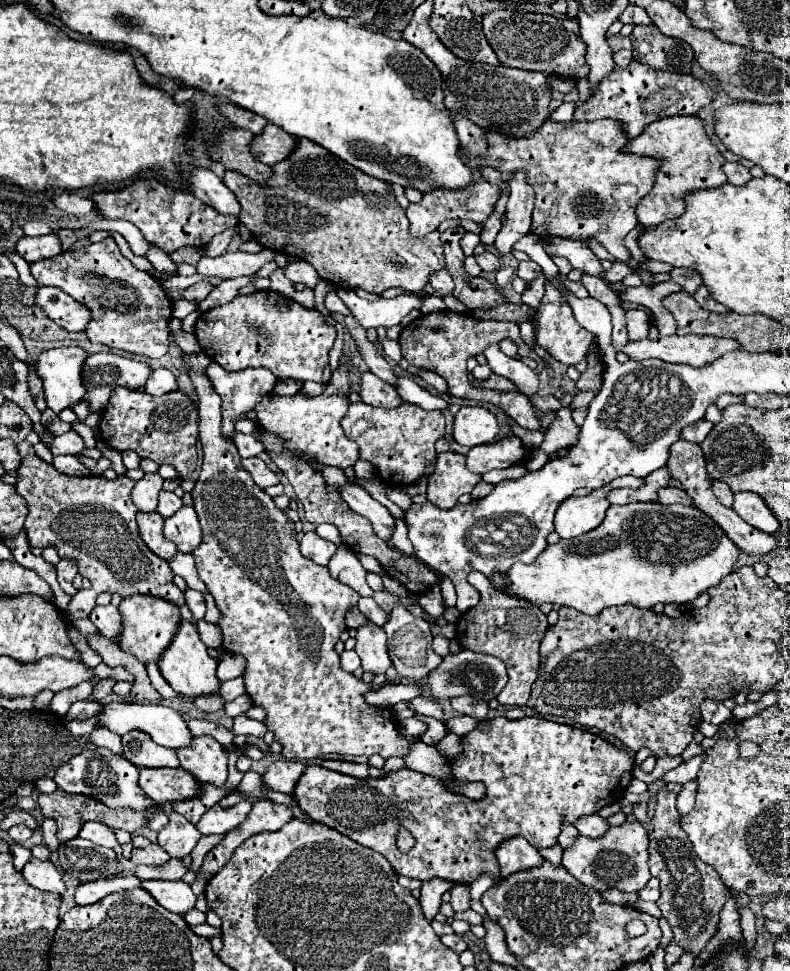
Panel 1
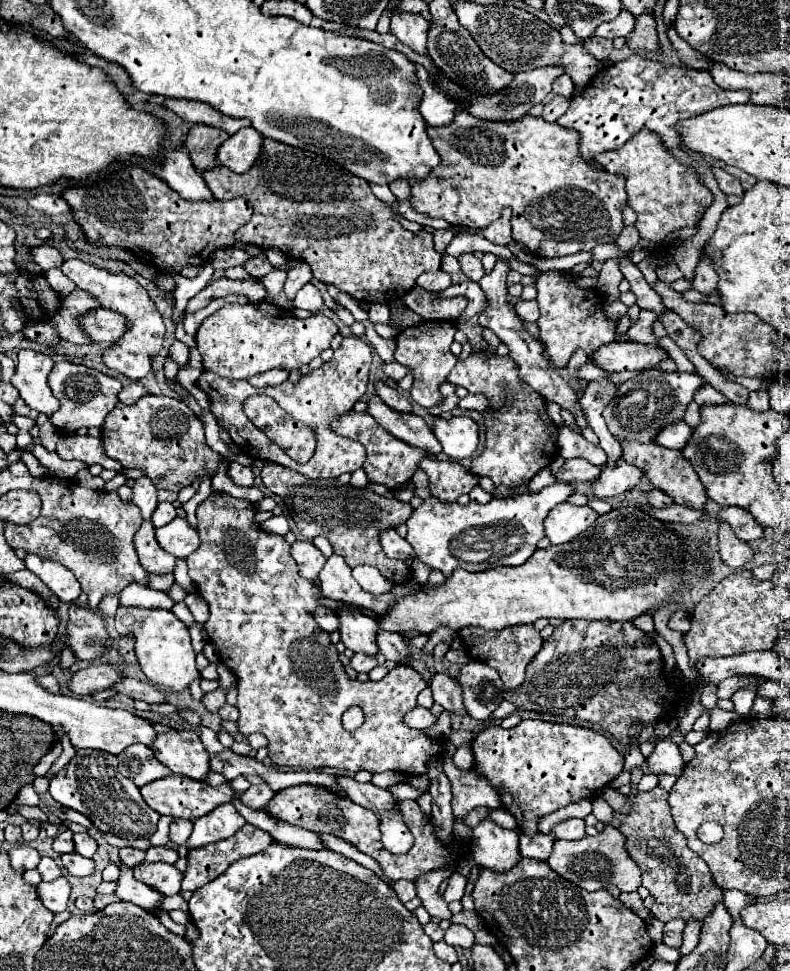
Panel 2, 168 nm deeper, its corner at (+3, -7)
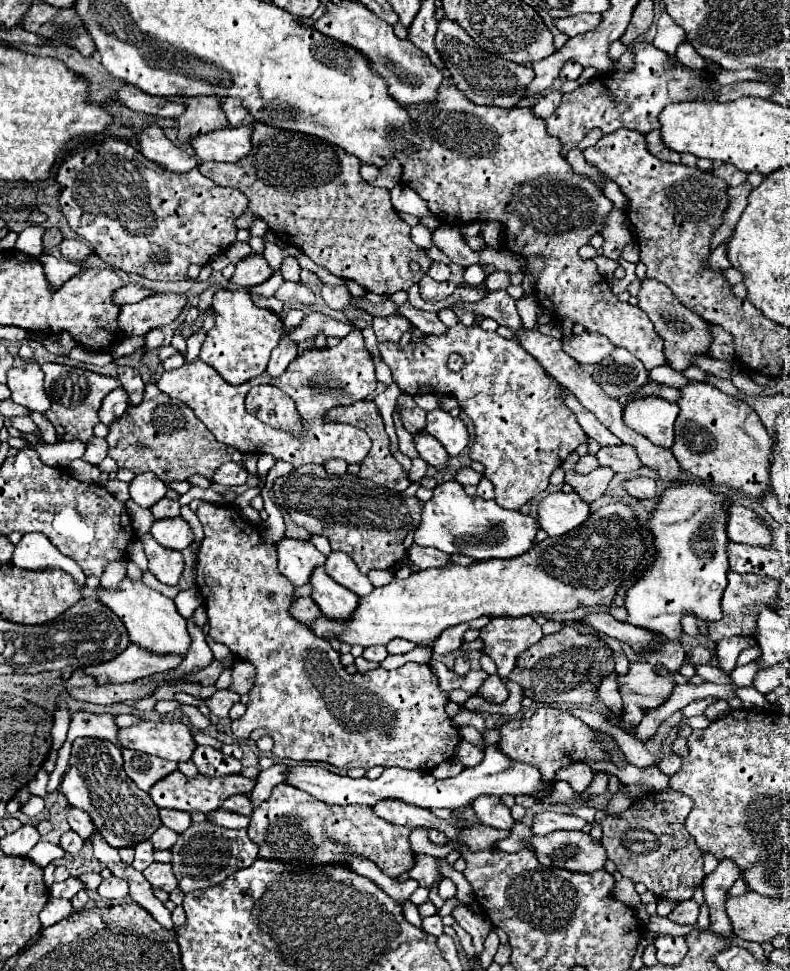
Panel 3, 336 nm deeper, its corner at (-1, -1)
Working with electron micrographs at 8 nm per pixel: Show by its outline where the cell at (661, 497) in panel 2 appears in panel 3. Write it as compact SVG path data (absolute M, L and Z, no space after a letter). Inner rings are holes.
M648 477L628 479L624 483L624 487L636 499L648 499L648 501L654 501L656 499L656 481L654 479L648 479Z

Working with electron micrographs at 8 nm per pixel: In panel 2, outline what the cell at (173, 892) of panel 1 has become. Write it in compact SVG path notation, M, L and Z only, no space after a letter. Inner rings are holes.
M124 869L116 881L116 891L114 895L120 899L120 901L128 901L128 903L134 903L146 911L156 911L160 909L160 901L162 901L162 895L154 889L150 889L148 885L142 885L140 881L134 879L132 871L130 869Z

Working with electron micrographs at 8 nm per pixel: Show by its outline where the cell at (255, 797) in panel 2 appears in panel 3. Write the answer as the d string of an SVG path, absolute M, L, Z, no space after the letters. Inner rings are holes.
M242 793L242 795L234 795L230 799L226 799L226 803L222 803L220 809L228 809L228 811L238 811L240 815L252 815L254 805L250 801L250 793Z

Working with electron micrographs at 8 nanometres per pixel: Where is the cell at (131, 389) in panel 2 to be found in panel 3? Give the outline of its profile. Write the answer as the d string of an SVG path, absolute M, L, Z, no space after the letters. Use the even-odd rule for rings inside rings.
M118 387L118 389L114 389L112 393L106 395L106 399L102 401L102 407L100 407L98 415L100 415L100 421L104 425L110 425L112 417L122 415L126 409L128 409L128 393L122 387Z

